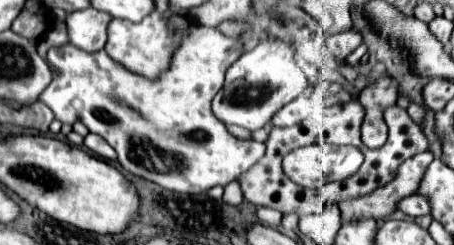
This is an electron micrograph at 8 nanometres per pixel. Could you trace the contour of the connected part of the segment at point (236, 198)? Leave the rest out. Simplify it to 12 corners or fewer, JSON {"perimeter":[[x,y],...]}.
{"perimeter":[[236,181],[224,187],[226,203],[240,205],[244,195]]}

